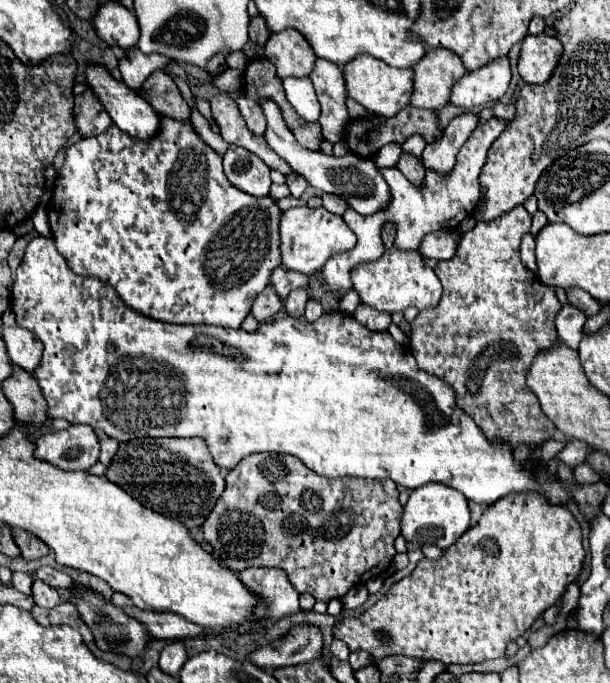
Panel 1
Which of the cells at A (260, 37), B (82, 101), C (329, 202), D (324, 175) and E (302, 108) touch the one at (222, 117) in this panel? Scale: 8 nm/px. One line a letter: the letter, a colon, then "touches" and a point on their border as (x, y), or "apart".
A: apart
B: apart
C: apart
D: touches (278, 154)
E: apart

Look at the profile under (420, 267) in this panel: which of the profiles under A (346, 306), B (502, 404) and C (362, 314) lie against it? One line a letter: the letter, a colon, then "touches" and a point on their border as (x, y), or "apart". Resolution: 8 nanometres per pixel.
A: touches (357, 294)
B: touches (441, 292)
C: touches (376, 309)

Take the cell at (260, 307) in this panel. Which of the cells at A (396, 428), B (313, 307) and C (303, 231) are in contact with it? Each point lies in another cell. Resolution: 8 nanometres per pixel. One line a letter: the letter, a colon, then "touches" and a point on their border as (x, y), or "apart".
A: touches (270, 320)
B: apart
C: apart

